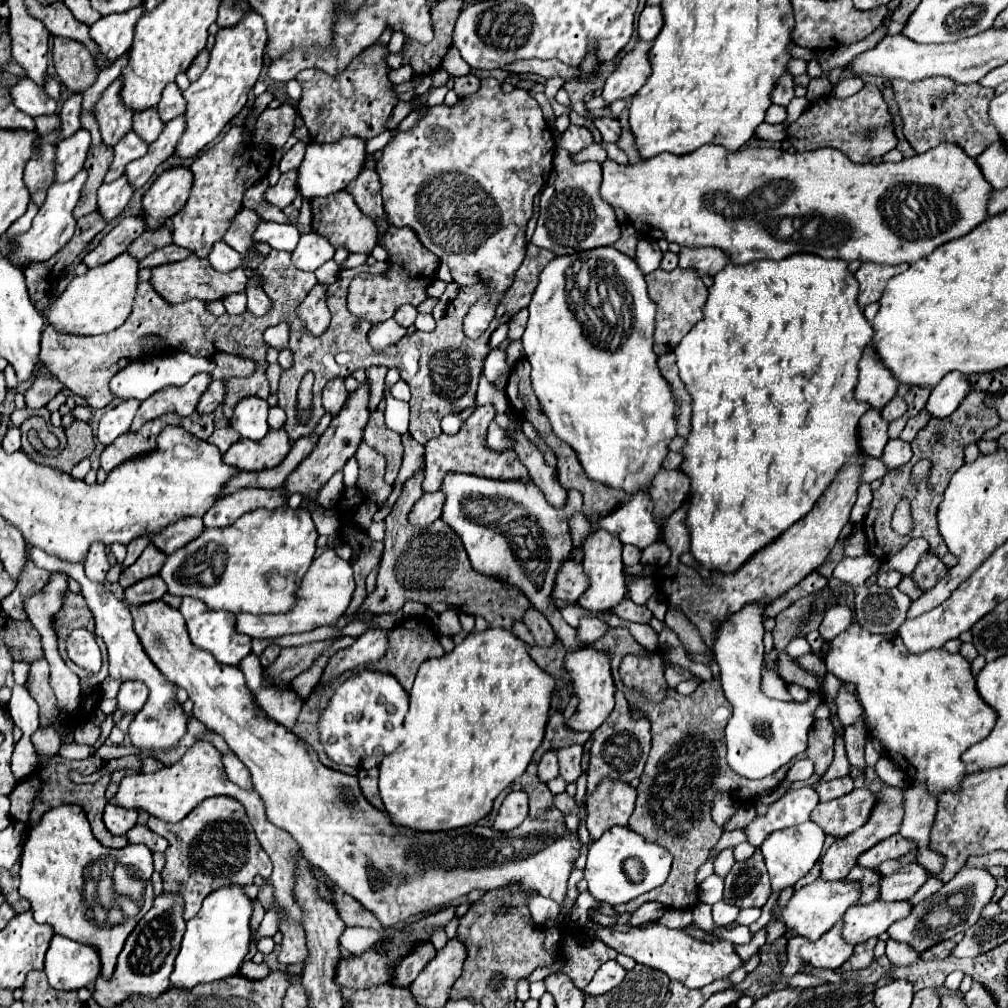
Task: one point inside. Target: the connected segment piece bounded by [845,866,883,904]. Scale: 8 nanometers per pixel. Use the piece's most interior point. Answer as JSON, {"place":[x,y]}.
{"place":[868,879]}

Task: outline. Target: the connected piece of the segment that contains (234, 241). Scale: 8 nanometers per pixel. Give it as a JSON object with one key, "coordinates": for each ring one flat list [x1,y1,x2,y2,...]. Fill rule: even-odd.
{"coordinates":[[241,208,237,218,233,218,229,230,225,232,223,242,229,244,233,250,237,250,239,254,245,254,249,248,253,248,251,242,251,234,255,230,255,226,259,224,259,214,255,210,249,208]]}

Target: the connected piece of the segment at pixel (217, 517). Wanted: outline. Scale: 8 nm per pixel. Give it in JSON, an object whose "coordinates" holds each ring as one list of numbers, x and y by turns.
{"coordinates":[[245,488,227,498,215,502,203,516,205,528,225,528,231,526,237,518,257,508,273,510,285,504,285,496,281,490,259,490,259,488]]}

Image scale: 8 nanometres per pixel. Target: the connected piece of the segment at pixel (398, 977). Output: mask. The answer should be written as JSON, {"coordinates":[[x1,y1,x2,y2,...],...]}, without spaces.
{"coordinates":[[431,942,427,944,421,944,413,954,409,954,401,964,399,968,395,970,395,976,393,976,393,986,397,988,407,988,415,978,417,974,427,966,429,960,435,958,435,948]]}

